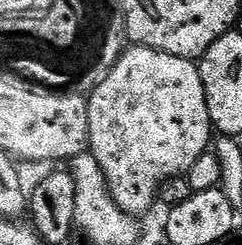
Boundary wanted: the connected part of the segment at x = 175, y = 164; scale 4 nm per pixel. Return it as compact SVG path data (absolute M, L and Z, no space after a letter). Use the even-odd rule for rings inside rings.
M137 45L129 47L122 52L120 59L115 63L115 67L111 71L111 75L107 75L107 79L103 79L103 83L99 83L99 87L95 87L95 91L88 94L89 99L89 148L88 152L92 153L93 158L99 163L99 167L103 171L103 175L109 184L109 193L115 199L115 203L124 213L130 217L140 218L140 213L145 213L152 207L153 201L158 200L163 183L167 183L176 177L184 177L190 171L191 167L195 167L195 163L205 153L210 152L211 142L215 137L215 130L209 112L207 111L207 99L205 98L205 88L203 87L203 79L201 71L196 60L180 57L179 55L167 55L158 49L148 49L146 45Z

